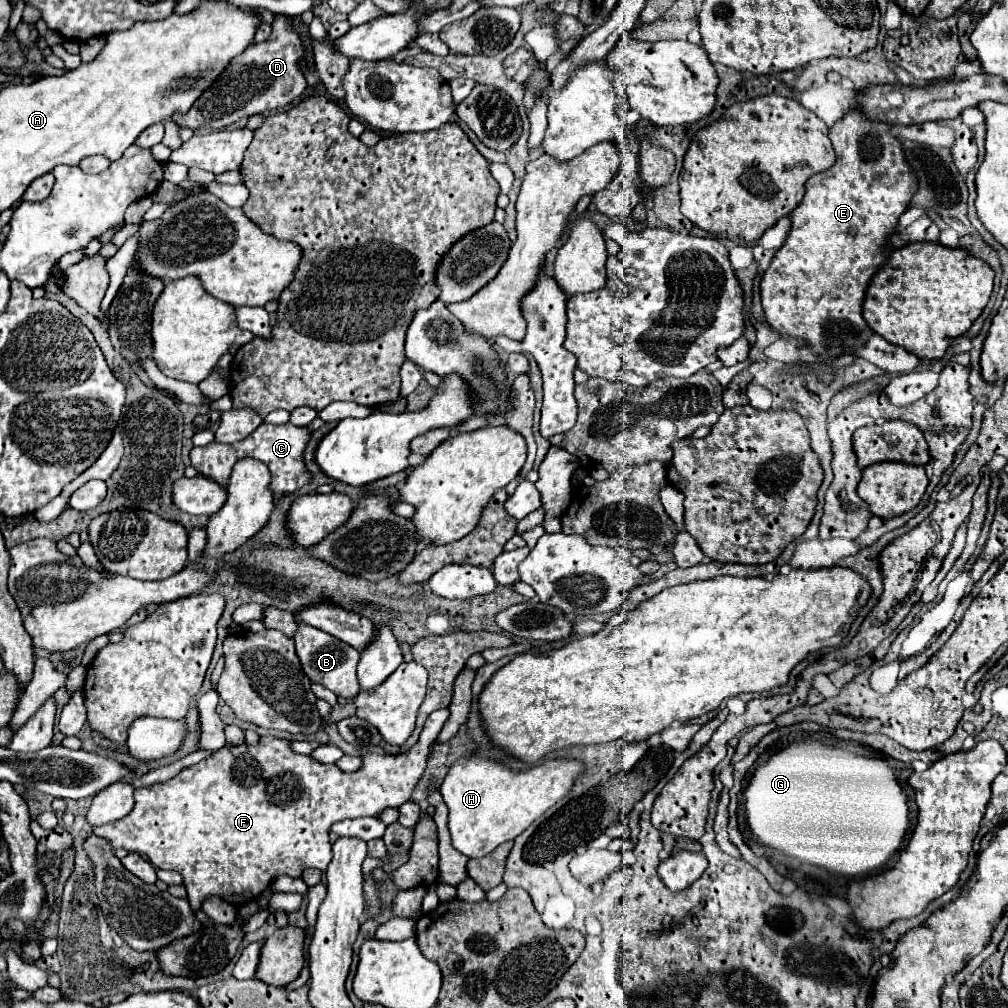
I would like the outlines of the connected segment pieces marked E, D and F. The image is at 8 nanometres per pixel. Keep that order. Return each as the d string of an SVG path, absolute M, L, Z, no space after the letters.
M852 105L850 111L830 127L836 163L828 171L814 175L806 183L802 203L790 213L792 225L786 243L776 251L770 267L762 275L760 301L770 329L792 339L798 339L798 335L802 335L802 341L816 355L822 357L820 363L790 365L784 367L782 373L798 377L814 375L818 381L830 383L834 379L834 373L830 371L832 361L844 355L856 355L874 335L874 331L862 317L864 295L874 273L890 257L892 249L888 247L888 237L896 231L900 215L906 211L912 195L916 193L914 187L918 187L918 179L914 179L910 163L906 163L902 143L890 133L892 127L894 125L888 123L868 121L858 105Z
M276 15L270 37L262 43L250 45L242 55L232 59L220 79L204 91L204 95L194 103L194 107L186 115L174 113L172 121L178 127L190 127L194 131L224 129L250 115L282 109L306 89L306 79L298 63L300 57L304 57L300 35L290 27L284 15Z
M448 709L434 711L424 723L424 733L418 743L408 753L368 753L364 765L354 773L344 773L336 765L322 765L310 755L298 755L290 749L286 739L272 735L260 737L258 745L252 747L222 747L212 757L182 769L168 781L136 789L134 809L118 821L94 827L94 833L110 841L112 849L126 849L144 855L152 865L156 865L156 869L178 871L184 877L188 901L194 911L198 911L202 901L212 895L234 905L244 905L256 899L278 875L298 877L308 867L326 871L332 859L328 831L336 821L378 815L386 807L400 807L410 801L412 789L424 773L430 745L436 741L436 735L448 715Z

